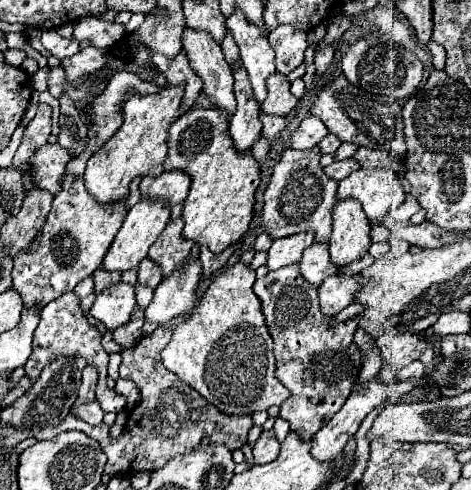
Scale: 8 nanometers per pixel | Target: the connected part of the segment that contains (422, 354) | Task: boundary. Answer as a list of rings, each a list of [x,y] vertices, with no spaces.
[[[387,330],[381,338],[375,340],[383,364],[393,366],[395,370],[401,370],[409,366],[413,360],[421,360],[425,366],[433,360],[433,346],[427,342],[427,338],[413,336],[409,332],[399,334],[393,330]]]

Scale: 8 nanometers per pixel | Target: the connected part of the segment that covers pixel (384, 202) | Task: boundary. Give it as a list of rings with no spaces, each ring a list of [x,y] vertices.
[[[389,168],[357,170],[343,178],[337,188],[339,200],[359,200],[365,216],[373,226],[383,224],[387,212],[393,212],[401,206],[405,192],[401,188],[399,176]]]

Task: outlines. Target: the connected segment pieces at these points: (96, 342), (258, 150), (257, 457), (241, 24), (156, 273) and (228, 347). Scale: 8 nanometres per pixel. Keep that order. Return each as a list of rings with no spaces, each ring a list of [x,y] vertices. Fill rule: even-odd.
[[[65,292],[59,298],[51,300],[43,310],[41,310],[41,322],[35,330],[35,340],[33,340],[33,354],[29,356],[27,364],[25,364],[25,376],[35,382],[41,374],[41,370],[57,360],[59,356],[83,356],[87,360],[89,366],[95,366],[99,372],[97,378],[97,402],[101,404],[101,408],[105,412],[119,412],[125,406],[125,398],[119,396],[115,390],[107,388],[105,380],[107,380],[107,362],[109,362],[109,354],[101,348],[101,334],[97,328],[91,328],[83,310],[81,310],[81,298],[75,292]]]
[[[261,138],[259,142],[255,142],[255,146],[253,146],[253,158],[255,158],[259,164],[263,164],[263,162],[267,160],[267,152],[269,152],[269,144],[267,144],[265,138]]]
[[[261,432],[257,444],[253,446],[253,460],[255,464],[269,464],[279,456],[279,442],[275,438],[275,434],[269,432]]]
[[[235,10],[227,18],[227,28],[235,38],[235,44],[241,50],[241,60],[243,66],[249,74],[251,86],[253,86],[253,96],[257,102],[263,102],[267,96],[267,84],[265,80],[275,74],[275,64],[273,64],[273,50],[267,42],[267,38],[261,34],[261,30],[253,24],[249,24],[243,16],[241,10]]]
[[[145,258],[145,260],[139,264],[137,276],[139,276],[139,284],[149,286],[149,288],[153,288],[153,290],[155,290],[155,288],[159,286],[159,282],[163,280],[163,272],[161,272],[159,266],[157,266],[155,262],[151,262],[149,258]]]
[[[237,262],[221,272],[205,296],[191,310],[161,352],[163,366],[191,384],[221,414],[255,414],[271,406],[281,406],[289,392],[275,378],[273,340],[265,326],[261,302],[253,294],[255,272]]]

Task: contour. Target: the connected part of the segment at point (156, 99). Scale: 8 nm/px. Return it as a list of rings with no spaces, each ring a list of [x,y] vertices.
[[[167,86],[157,94],[135,94],[123,104],[123,126],[89,158],[83,176],[89,194],[99,204],[125,200],[135,176],[159,176],[163,172],[163,158],[167,156],[167,128],[181,116],[181,96],[183,86]]]

